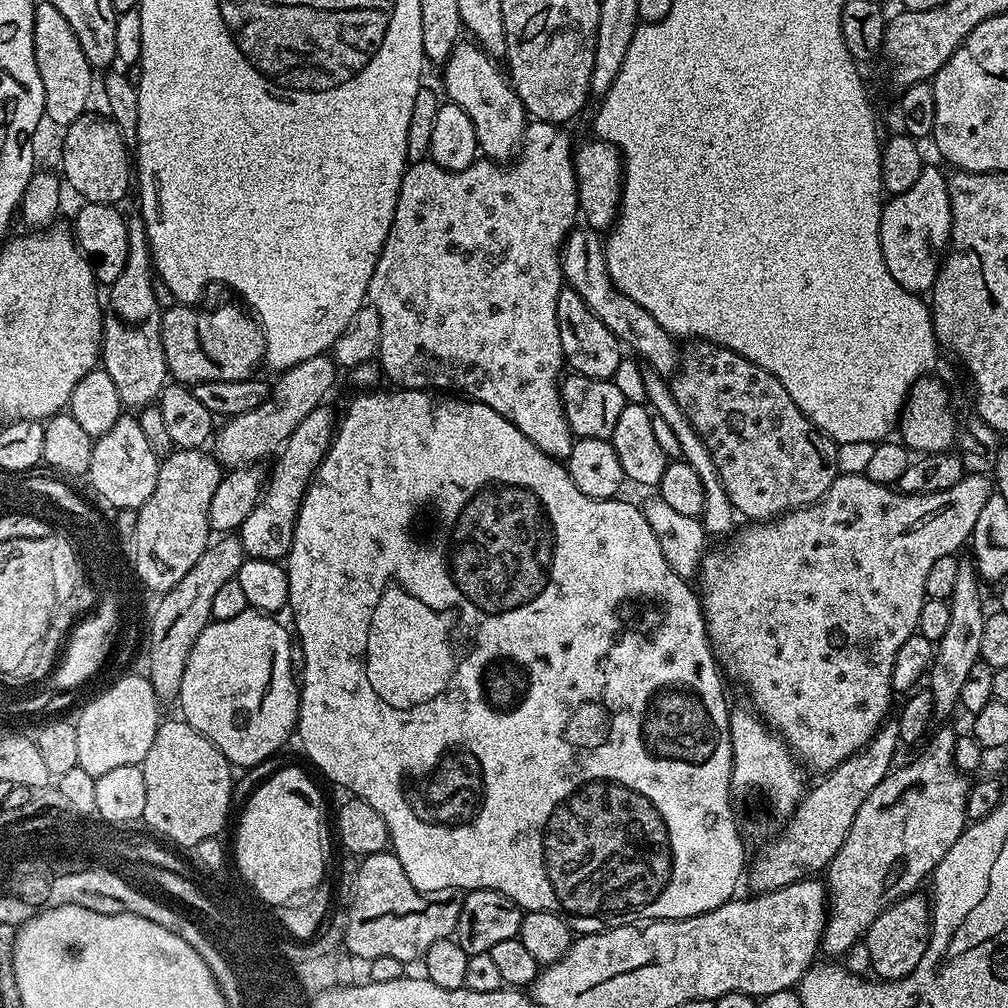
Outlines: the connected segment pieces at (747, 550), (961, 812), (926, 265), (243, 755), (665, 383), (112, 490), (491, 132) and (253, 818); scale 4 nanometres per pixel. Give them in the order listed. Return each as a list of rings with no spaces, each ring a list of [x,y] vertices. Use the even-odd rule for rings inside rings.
[[[837,475],[836,481],[826,490],[823,500],[816,504],[808,504],[793,512],[785,512],[775,520],[767,522],[748,522],[730,538],[732,543],[720,548],[717,552],[709,551],[700,562],[698,573],[698,595],[700,606],[704,610],[704,622],[708,625],[708,638],[712,641],[712,650],[716,653],[719,667],[728,672],[736,680],[744,683],[748,691],[751,707],[764,718],[764,723],[775,730],[784,743],[809,769],[817,768],[820,774],[827,774],[838,767],[846,758],[850,758],[859,748],[865,748],[872,741],[872,736],[880,725],[889,719],[888,707],[892,704],[892,671],[894,658],[898,658],[898,650],[902,650],[902,642],[906,638],[917,635],[918,614],[922,614],[922,606],[926,599],[924,587],[926,578],[930,578],[930,566],[943,556],[956,556],[959,548],[972,539],[974,522],[978,522],[978,513],[993,496],[994,488],[989,477],[965,475],[958,486],[950,486],[945,492],[934,494],[906,494],[895,487],[870,482],[864,475]],[[827,688],[836,688],[836,696],[823,696]]]
[[[940,726],[940,729],[933,731],[931,735],[927,737],[926,745],[928,744],[928,748],[924,749],[918,756],[914,757],[912,761],[909,762],[909,764],[904,764],[901,766],[893,767],[892,771],[888,773],[888,776],[882,778],[882,782],[878,783],[878,786],[874,787],[874,790],[870,792],[870,796],[866,798],[865,802],[862,804],[862,806],[859,807],[857,810],[857,817],[854,818],[853,826],[851,826],[849,830],[849,834],[846,836],[846,840],[842,843],[841,849],[838,850],[837,854],[834,855],[834,858],[831,862],[829,862],[827,869],[826,869],[826,887],[828,889],[828,902],[830,905],[830,915],[828,918],[828,921],[826,922],[826,926],[824,927],[824,938],[822,941],[822,948],[823,951],[826,953],[829,952],[829,957],[832,958],[840,958],[845,955],[846,952],[848,952],[852,947],[855,946],[856,943],[860,942],[862,940],[862,937],[867,933],[868,928],[872,925],[874,922],[874,918],[878,918],[878,914],[882,914],[882,910],[886,910],[889,906],[891,906],[894,902],[898,902],[903,898],[903,896],[910,896],[913,895],[917,891],[916,888],[919,886],[920,883],[927,881],[929,877],[931,877],[932,871],[938,866],[938,862],[942,862],[942,858],[946,854],[946,850],[950,850],[950,846],[954,846],[954,842],[958,842],[958,838],[962,833],[964,833],[966,825],[969,823],[968,815],[966,814],[966,802],[968,801],[968,790],[970,787],[970,780],[965,773],[959,772],[956,768],[956,763],[954,762],[954,742],[956,741],[957,733],[955,731],[951,732],[950,729],[944,728],[948,726]]]
[[[925,166],[910,190],[892,196],[889,201],[880,209],[880,245],[886,270],[894,274],[894,282],[907,292],[927,293],[936,281],[942,257],[952,239],[948,179],[938,169]]]
[[[255,610],[238,614],[238,618],[212,620],[198,634],[182,674],[178,701],[183,720],[214,742],[237,769],[252,768],[270,759],[287,742],[288,735],[293,735],[300,719],[300,689],[290,666],[293,637],[276,620],[275,615]]]
[[[648,370],[644,373],[644,381],[646,382],[646,390],[643,392],[643,397],[646,399],[647,407],[655,415],[663,418],[670,426],[670,430],[674,430],[674,435],[678,437],[680,456],[687,464],[694,466],[698,478],[702,478],[702,488],[706,490],[706,502],[704,503],[704,514],[702,517],[705,533],[709,537],[724,535],[727,537],[737,527],[738,513],[736,507],[732,505],[732,499],[722,482],[722,478],[718,474],[718,466],[714,466],[714,458],[710,458],[710,450],[706,450],[706,442],[702,442],[702,438],[698,434],[698,430],[694,430],[690,418],[686,418],[682,406],[678,406],[678,402],[672,393],[672,385],[665,377]]]
[[[122,414],[106,434],[95,437],[87,479],[92,480],[92,488],[112,508],[132,508],[138,510],[154,494],[158,482],[160,460],[150,450],[142,435],[139,419],[132,414]]]
[[[461,42],[442,65],[444,88],[448,91],[447,99],[470,114],[477,149],[487,159],[508,162],[517,155],[524,139],[526,113],[524,103],[518,98],[509,77],[502,71],[501,65],[499,68],[496,64],[499,63],[479,44]]]
[[[300,768],[278,769],[253,790],[236,828],[236,864],[244,884],[253,893],[264,892],[268,900],[284,900],[284,896],[300,892],[300,888],[312,888],[320,880],[320,860],[326,856],[323,828],[324,800],[319,786]]]

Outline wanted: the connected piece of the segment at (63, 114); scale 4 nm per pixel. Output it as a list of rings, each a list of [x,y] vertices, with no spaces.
[[[50,2],[36,5],[34,14],[34,62],[38,62],[38,75],[42,78],[44,91],[44,114],[50,121],[67,126],[89,111],[88,99],[92,96],[92,63],[82,54],[70,22],[62,18],[58,6]]]

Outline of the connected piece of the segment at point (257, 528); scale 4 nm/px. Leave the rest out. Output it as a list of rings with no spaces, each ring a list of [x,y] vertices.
[[[321,406],[310,410],[294,434],[280,449],[275,457],[276,465],[272,468],[272,476],[267,477],[266,487],[262,495],[256,501],[254,510],[240,523],[238,535],[245,553],[254,560],[275,560],[283,561],[287,557],[292,539],[294,538],[294,526],[298,518],[298,510],[304,501],[306,490],[312,484],[312,477],[316,475],[318,466],[324,461],[324,455],[332,444],[334,429],[338,420],[328,406]]]

